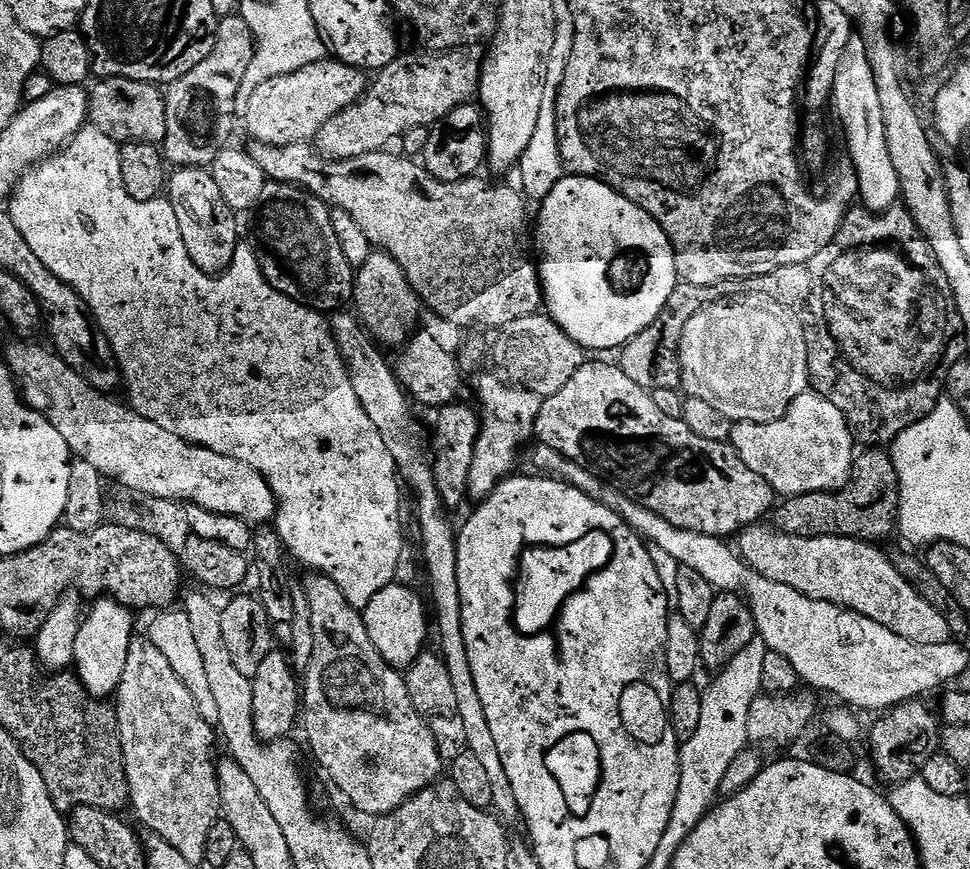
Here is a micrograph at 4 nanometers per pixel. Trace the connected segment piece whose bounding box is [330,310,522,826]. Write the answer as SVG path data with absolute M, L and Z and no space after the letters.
M341 310L331 317L330 331L336 340L338 350L344 359L344 365L348 367L350 374L350 386L354 386L354 394L362 402L362 410L366 410L370 422L374 422L374 427L378 429L378 434L382 434L382 442L386 442L386 450L390 450L390 458L394 458L396 463L396 474L400 477L403 487L408 488L416 495L416 520L420 523L420 548L419 555L422 557L422 572L428 575L428 592L432 595L430 600L430 616L434 621L434 632L440 635L439 655L443 656L446 670L449 671L450 683L454 686L454 695L458 702L458 714L462 717L462 730L466 730L467 751L475 754L484 767L485 773L490 781L490 794L492 795L492 808L495 815L499 817L505 825L519 825L522 817L518 798L514 798L514 790L510 790L510 782L506 778L506 770L502 766L502 758L498 758L498 746L494 746L494 734L490 734L490 726L486 722L486 710L482 710L482 698L478 698L478 686L474 686L474 670L470 670L470 654L466 654L466 638L462 634L462 594L458 590L458 550L456 549L456 537L458 535L455 527L448 525L446 509L438 494L438 486L434 482L434 470L432 469L432 446L429 433L424 433L422 425L416 421L416 416L412 413L410 398L404 391L403 385L397 378L393 365L388 364L388 360L379 352L377 341L368 335L363 324L351 311Z

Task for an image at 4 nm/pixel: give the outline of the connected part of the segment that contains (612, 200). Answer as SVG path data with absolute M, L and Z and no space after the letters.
M571 174L565 175L563 179L560 179L558 181L557 185L554 186L552 190L549 192L549 196L542 201L542 203L539 205L540 208L540 217L535 217L534 220L534 240L536 243L536 240L538 243L540 243L540 256L539 256L539 264L538 264L538 271L540 274L540 290L542 293L542 304L543 307L546 309L546 314L550 319L554 321L554 323L560 327L561 330L563 330L564 333L567 334L568 337L570 337L573 342L575 342L578 347L587 350L589 353L592 352L608 352L611 350L611 348L615 348L615 350L620 350L624 347L624 345L635 338L637 334L640 332L646 330L652 323L655 322L655 319L658 318L660 314L662 314L664 308L667 305L667 300L670 298L672 293L674 293L674 290L676 288L676 285L678 283L678 277L676 274L676 255L674 254L672 250L672 243L668 241L668 235L662 230L660 223L655 220L654 217L652 217L649 212L646 210L642 210L638 207L638 205L635 204L633 200L628 200L625 198L623 192L615 192L614 189L612 189L611 184L604 184L601 182L601 180L595 180L594 178L590 178L589 176L573 176Z

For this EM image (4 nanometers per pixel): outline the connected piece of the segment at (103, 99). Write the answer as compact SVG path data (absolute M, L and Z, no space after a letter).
M104 78L90 88L88 117L91 127L102 130L111 140L125 144L163 145L166 138L165 93L157 85L130 78Z

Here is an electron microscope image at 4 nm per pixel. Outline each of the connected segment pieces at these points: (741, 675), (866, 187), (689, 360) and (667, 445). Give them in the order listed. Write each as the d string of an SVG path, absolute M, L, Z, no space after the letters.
M752 640L748 646L738 650L734 658L730 658L726 667L713 675L716 677L712 685L703 689L702 718L698 722L698 730L694 730L694 738L683 741L680 750L680 781L678 798L672 811L673 821L688 819L689 825L694 826L710 811L730 762L749 743L747 718L750 708L757 703L756 695L762 692L762 666L768 651L770 649L763 640Z
M853 38L846 46L838 62L834 78L831 107L836 107L844 136L848 139L850 166L858 178L858 200L863 207L874 213L882 213L898 204L901 199L900 179L890 162L890 150L886 140L886 122L882 114L882 98L878 98L878 86L872 64L868 61L868 46L863 39Z
M748 294L743 298L726 299L721 303L706 305L700 312L694 314L686 323L684 333L681 336L678 351L679 364L681 370L680 383L683 391L688 396L702 398L709 406L714 406L718 414L722 414L729 422L754 422L755 424L765 424L774 422L786 414L786 410L794 402L794 398L801 396L803 392L809 391L810 381L808 378L808 345L806 339L806 329L800 323L797 315L789 308L784 308L771 298L766 298L759 294Z
M585 362L578 374L574 374L574 378L558 390L558 394L547 397L541 403L540 413L536 415L535 439L570 462L591 469L610 482L616 491L624 493L646 510L652 510L658 518L664 518L678 530L732 538L745 528L761 523L765 519L763 516L768 511L769 515L774 508L774 493L766 478L762 478L762 474L754 474L754 470L742 462L731 443L707 441L694 434L683 418L676 417L675 420L667 416L652 398L651 391L638 386L615 363Z

